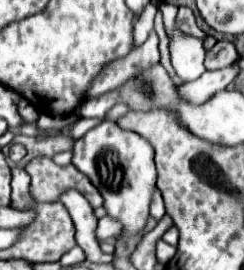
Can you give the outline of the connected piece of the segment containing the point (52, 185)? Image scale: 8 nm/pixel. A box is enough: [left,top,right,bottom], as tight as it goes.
[26,158,104,208]

